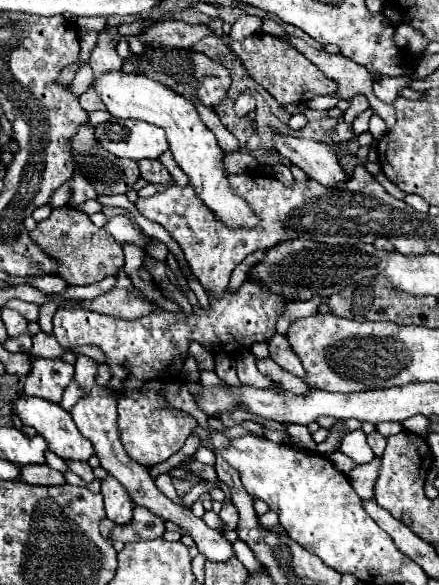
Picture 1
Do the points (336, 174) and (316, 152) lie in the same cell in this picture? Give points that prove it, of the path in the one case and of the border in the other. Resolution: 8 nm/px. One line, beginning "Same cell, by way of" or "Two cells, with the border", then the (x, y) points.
Same cell, by way of (328, 162)

